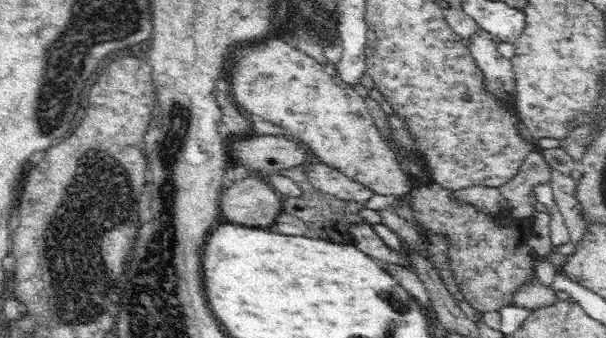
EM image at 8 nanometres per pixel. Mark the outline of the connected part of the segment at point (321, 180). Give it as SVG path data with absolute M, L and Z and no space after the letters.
M310 160L306 163L306 176L316 190L344 201L367 203L375 195L368 187L354 182L324 163Z

